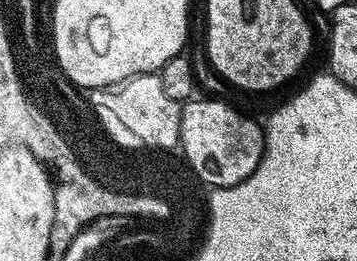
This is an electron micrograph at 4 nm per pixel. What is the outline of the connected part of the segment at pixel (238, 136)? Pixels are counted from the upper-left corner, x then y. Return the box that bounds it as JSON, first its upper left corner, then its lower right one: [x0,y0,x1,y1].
[182,99,265,182]

